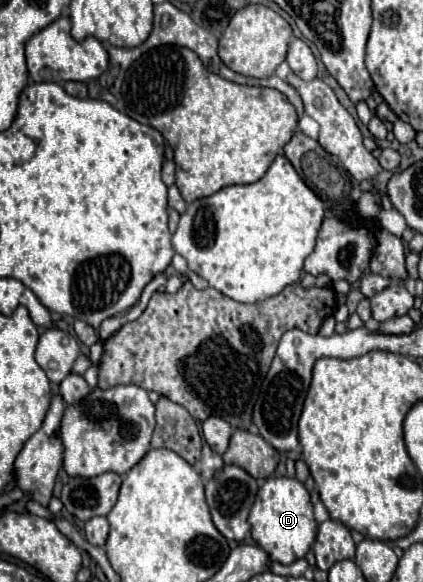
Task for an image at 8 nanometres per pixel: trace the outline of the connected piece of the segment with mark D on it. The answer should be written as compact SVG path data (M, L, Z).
M270 476L258 490L254 506L250 510L248 522L252 526L252 540L270 556L270 560L280 564L292 564L298 558L304 558L312 548L316 538L316 522L312 514L310 496L302 482L296 478L276 478Z

